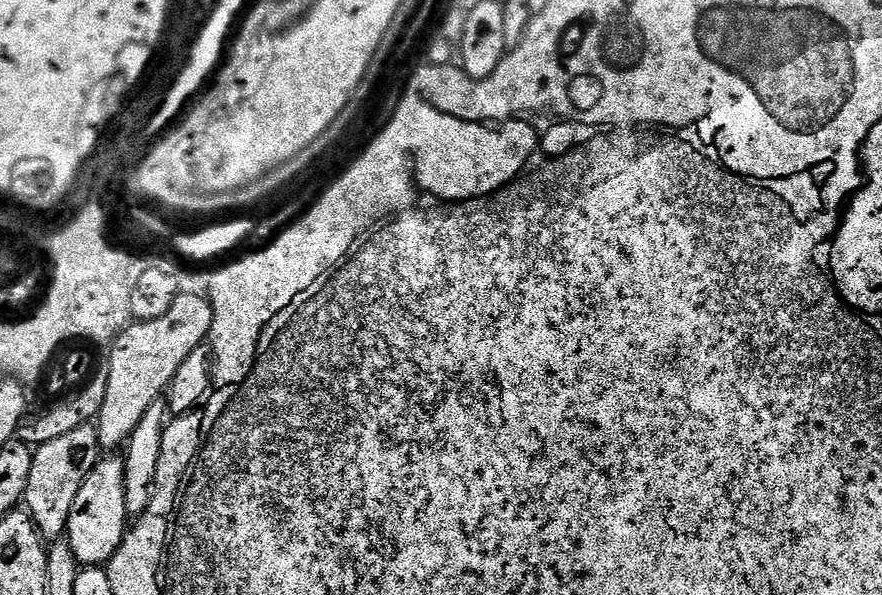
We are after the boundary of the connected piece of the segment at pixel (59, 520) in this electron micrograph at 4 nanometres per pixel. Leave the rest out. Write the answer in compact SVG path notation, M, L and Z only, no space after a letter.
M95 423L82 425L60 438L40 445L33 451L32 458L29 484L26 486L22 504L32 515L37 532L45 541L52 542L67 533L70 506L74 506L74 498L78 498L78 490L82 490L82 482L86 482L90 470L94 470L94 466L102 459Z

